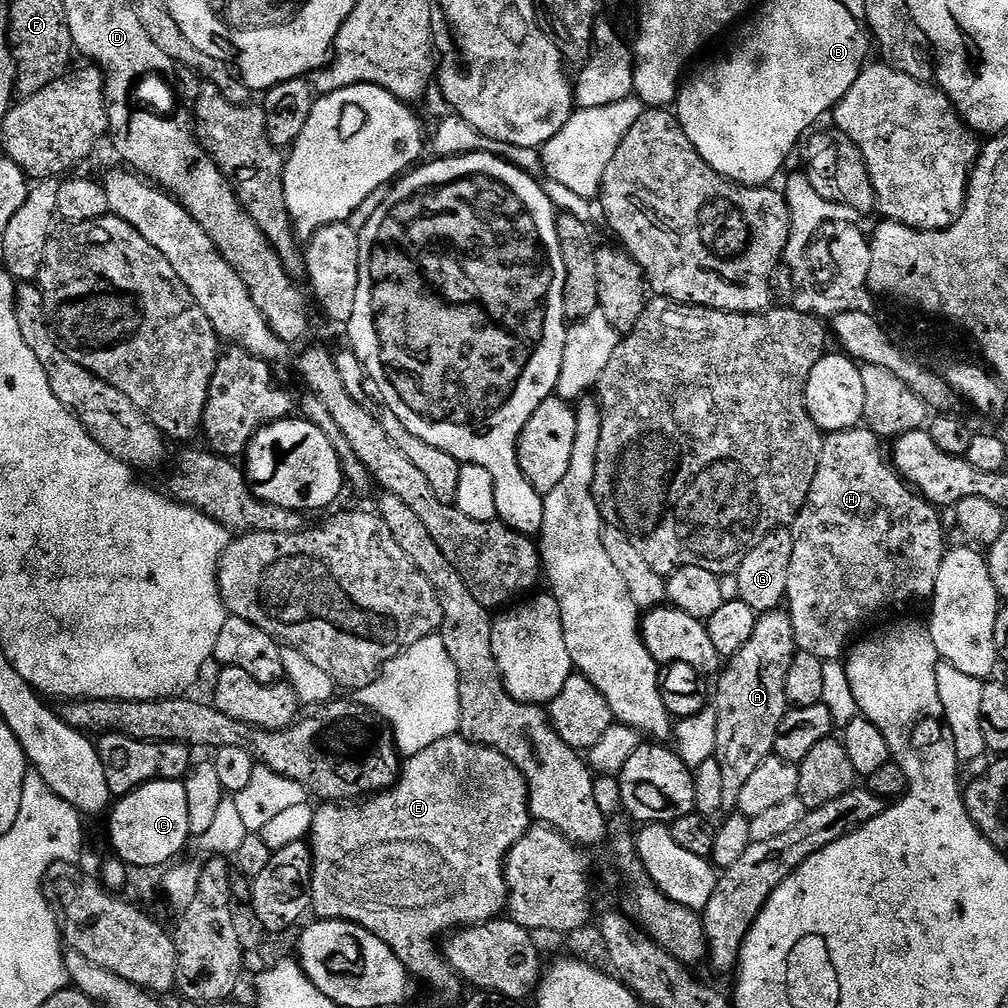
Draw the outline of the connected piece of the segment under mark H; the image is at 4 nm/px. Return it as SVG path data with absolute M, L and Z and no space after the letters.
M867 426L848 428L844 432L829 432L824 437L822 458L818 458L818 474L814 474L814 486L810 486L810 494L802 506L802 510L792 521L790 531L794 538L794 558L790 558L790 582L786 582L786 611L794 626L794 642L799 651L814 654L814 658L822 661L839 661L849 647L848 639L856 632L859 624L867 622L871 616L884 612L887 608L896 608L899 604L908 604L911 600L927 601L934 594L934 586L938 582L938 569L942 566L942 558L946 551L944 531L946 525L942 519L941 509L925 500L899 472L885 441L874 434Z

